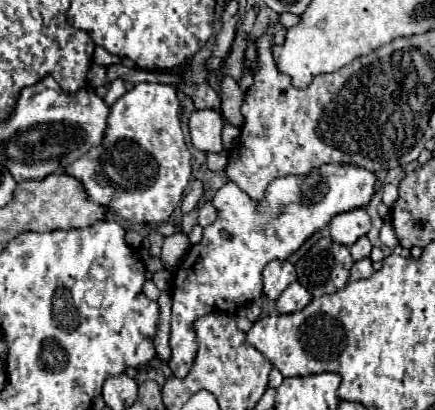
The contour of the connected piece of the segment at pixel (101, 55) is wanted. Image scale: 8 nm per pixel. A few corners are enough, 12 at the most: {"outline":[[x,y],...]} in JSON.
{"outline":[[103,46],[95,48],[93,62],[99,66],[121,62],[109,54]]}

